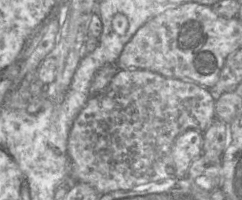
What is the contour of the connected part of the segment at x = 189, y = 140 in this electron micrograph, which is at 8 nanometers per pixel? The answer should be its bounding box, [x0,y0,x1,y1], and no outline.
[172,129,204,178]

